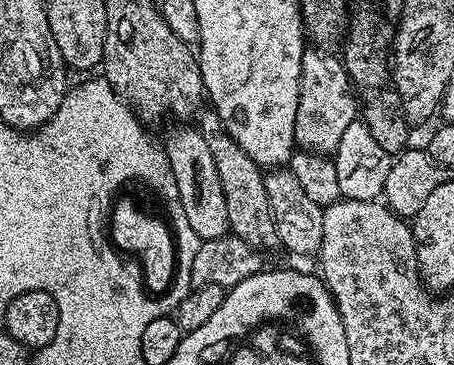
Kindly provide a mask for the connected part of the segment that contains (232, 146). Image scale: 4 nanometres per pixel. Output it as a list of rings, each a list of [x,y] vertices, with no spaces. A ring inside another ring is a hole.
[[[207,107],[198,114],[197,128],[200,135],[209,143],[213,154],[213,164],[217,167],[217,176],[221,179],[221,191],[225,191],[225,207],[229,210],[230,232],[245,239],[260,251],[280,248],[277,227],[273,219],[273,207],[269,207],[269,194],[265,191],[265,173],[260,165],[253,163],[237,143],[225,131],[221,119],[214,109]]]

